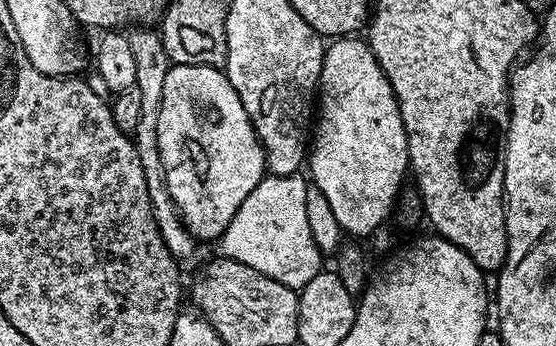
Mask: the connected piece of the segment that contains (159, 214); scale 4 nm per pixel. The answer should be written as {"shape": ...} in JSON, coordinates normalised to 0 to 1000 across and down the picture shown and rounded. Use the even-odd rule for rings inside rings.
{"shape":[[[245,81],[230,98],[234,142],[241,159],[245,199],[245,251],[255,266],[254,341],[248,347],[248,370],[241,390],[248,462],[255,462],[255,497],[263,497],[266,552],[270,555],[270,590],[277,613],[277,630],[284,659],[291,671],[291,694],[299,717],[317,746],[318,757],[336,763],[353,757],[360,746],[362,702],[331,656],[331,636],[317,610],[313,578],[302,552],[302,535],[295,529],[295,488],[284,439],[284,324],[291,312],[291,243],[299,243],[299,208],[304,197],[304,173],[299,162],[299,139],[291,127],[286,95],[273,81]]]}

